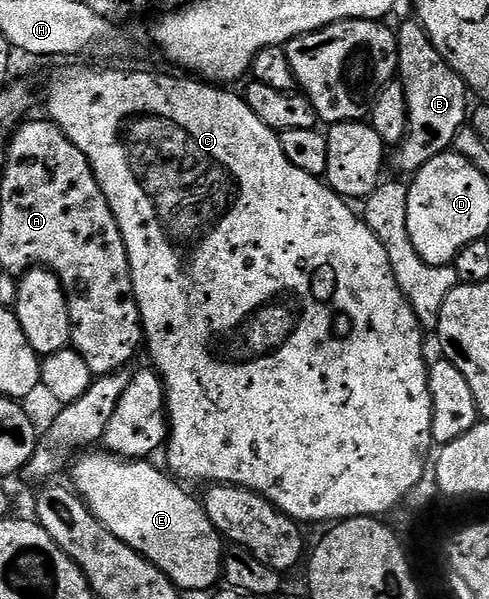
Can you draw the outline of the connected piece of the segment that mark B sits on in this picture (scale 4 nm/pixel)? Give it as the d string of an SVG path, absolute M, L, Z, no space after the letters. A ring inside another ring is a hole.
M409 17L396 31L398 45L398 81L408 102L408 132L395 148L396 156L390 163L400 171L415 173L434 157L449 150L454 137L465 126L470 115L470 88L458 72L438 53L426 29L415 18Z

